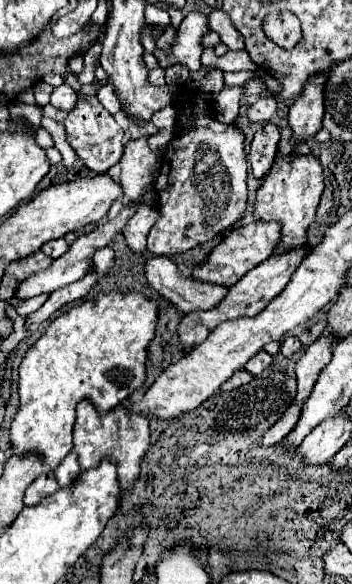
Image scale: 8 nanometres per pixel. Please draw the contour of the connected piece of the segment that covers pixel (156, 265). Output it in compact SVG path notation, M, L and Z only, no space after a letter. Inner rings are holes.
M164 257L148 259L144 265L144 275L148 285L172 301L182 313L216 307L216 303L220 303L220 299L226 295L226 289L222 285L182 277L178 265L172 259Z

